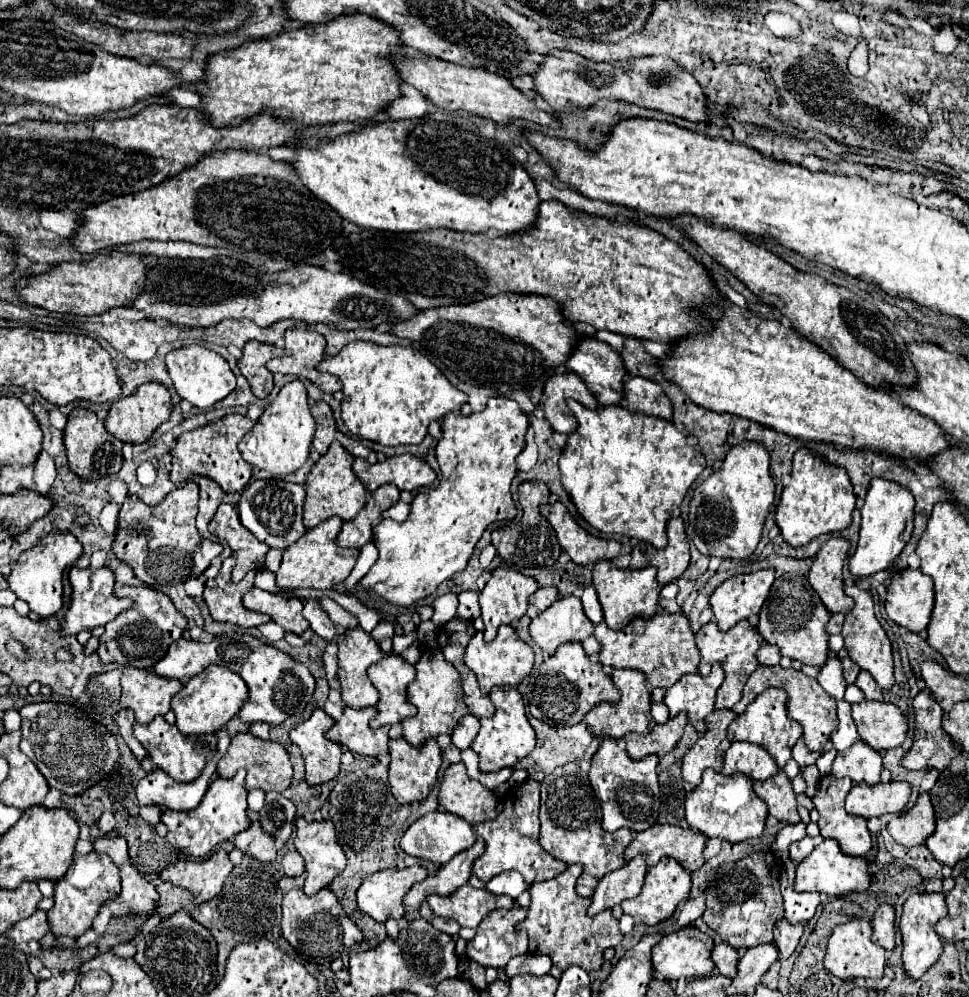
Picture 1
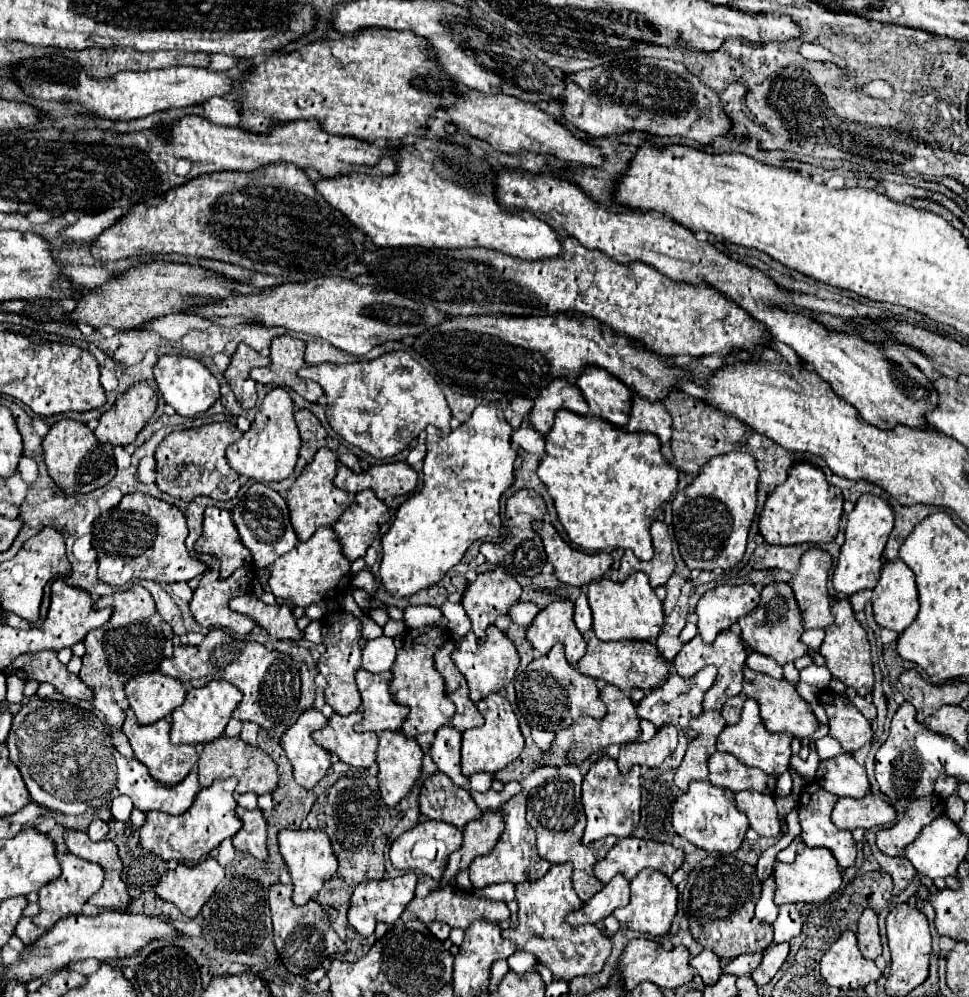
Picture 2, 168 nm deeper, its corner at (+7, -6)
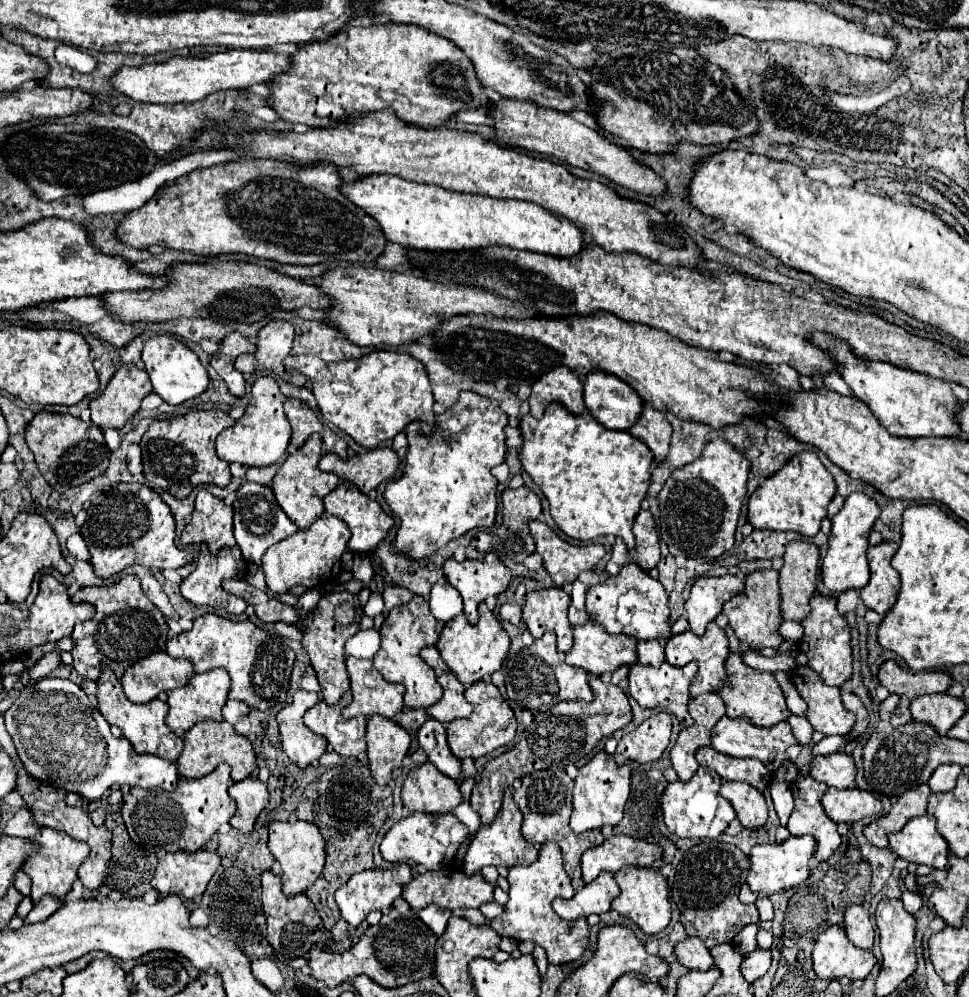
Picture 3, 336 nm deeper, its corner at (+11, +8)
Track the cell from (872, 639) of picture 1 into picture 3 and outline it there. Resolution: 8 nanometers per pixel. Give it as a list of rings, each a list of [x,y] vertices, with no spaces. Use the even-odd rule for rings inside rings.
[[[816,594],[810,600],[810,616],[800,624],[804,628],[802,642],[798,642],[800,652],[808,656],[808,666],[820,674],[820,678],[830,686],[842,686],[852,676],[852,648],[850,648],[850,628],[844,616],[836,610],[836,600],[832,596]]]

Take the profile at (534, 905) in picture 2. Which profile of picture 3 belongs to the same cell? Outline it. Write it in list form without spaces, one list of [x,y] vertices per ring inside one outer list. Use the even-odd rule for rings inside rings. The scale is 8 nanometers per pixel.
[[[546,842],[540,852],[538,860],[528,866],[512,866],[508,868],[508,902],[504,904],[504,912],[490,920],[492,930],[498,936],[514,938],[518,942],[530,940],[534,944],[540,944],[550,964],[566,964],[570,960],[576,960],[584,954],[588,946],[588,924],[584,918],[576,922],[566,922],[552,910],[554,898],[572,898],[574,888],[570,884],[570,876],[562,868],[562,854],[560,848],[554,842]]]

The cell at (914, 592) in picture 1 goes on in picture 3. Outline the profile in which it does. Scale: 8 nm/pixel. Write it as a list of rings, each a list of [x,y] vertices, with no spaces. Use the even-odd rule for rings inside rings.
[[[880,542],[868,548],[868,566],[870,566],[870,582],[860,590],[864,604],[878,614],[888,612],[890,604],[896,602],[896,592],[900,590],[896,570],[890,566],[892,556],[896,554],[896,542]]]

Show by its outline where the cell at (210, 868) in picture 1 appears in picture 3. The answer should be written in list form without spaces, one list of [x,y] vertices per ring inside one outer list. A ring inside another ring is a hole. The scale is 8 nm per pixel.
[[[178,850],[158,860],[158,868],[150,884],[162,894],[178,892],[182,898],[194,900],[204,894],[210,876],[216,872],[218,866],[220,856],[216,852]]]

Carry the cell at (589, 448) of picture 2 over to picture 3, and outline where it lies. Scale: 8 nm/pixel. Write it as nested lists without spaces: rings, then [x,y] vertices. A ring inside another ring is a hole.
[[[548,404],[542,418],[534,418],[530,414],[520,418],[520,430],[522,430],[522,450],[520,450],[520,462],[522,468],[530,474],[534,484],[540,486],[544,492],[550,514],[556,522],[556,526],[574,540],[592,540],[598,536],[618,536],[624,538],[628,546],[632,546],[632,520],[636,518],[636,512],[640,510],[640,502],[646,496],[646,490],[650,486],[650,466],[652,466],[652,452],[650,448],[630,436],[628,432],[616,432],[608,430],[602,424],[596,424],[588,412],[580,416],[570,416],[570,412],[560,404]]]

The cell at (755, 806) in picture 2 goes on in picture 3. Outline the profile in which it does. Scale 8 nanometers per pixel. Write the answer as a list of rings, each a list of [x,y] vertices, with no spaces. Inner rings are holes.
[[[722,782],[720,796],[726,798],[732,804],[732,808],[736,812],[736,818],[740,820],[740,824],[744,828],[756,830],[756,828],[764,826],[764,822],[768,820],[768,810],[766,810],[764,796],[762,796],[762,792],[758,792],[750,784]]]

